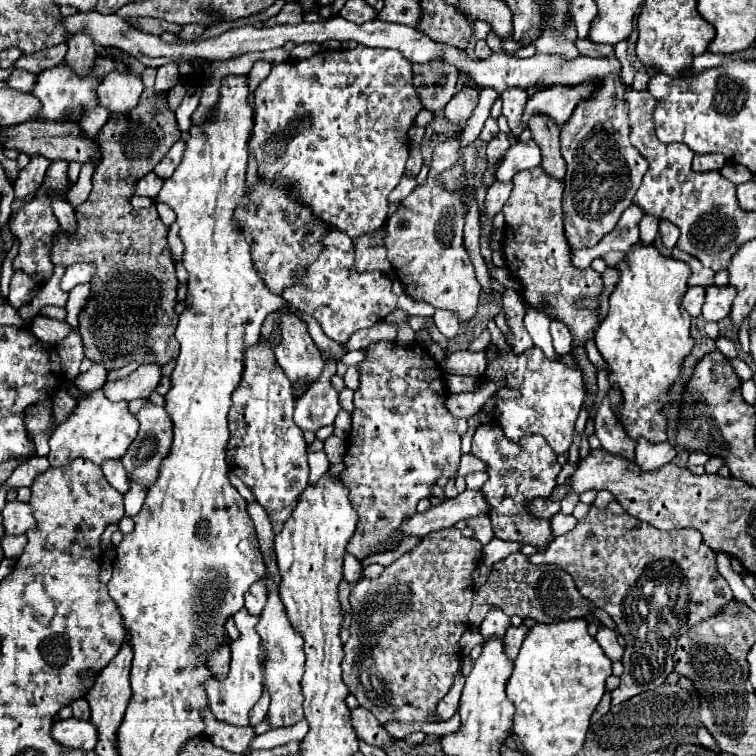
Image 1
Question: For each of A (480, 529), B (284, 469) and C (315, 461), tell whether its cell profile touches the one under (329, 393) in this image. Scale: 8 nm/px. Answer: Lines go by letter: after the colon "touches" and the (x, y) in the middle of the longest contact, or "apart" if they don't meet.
A: apart
B: touches (293, 417)
C: apart

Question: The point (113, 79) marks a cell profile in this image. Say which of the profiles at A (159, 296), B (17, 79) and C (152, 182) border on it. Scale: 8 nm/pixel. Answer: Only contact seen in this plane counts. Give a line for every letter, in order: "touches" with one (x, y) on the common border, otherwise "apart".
A: touches (133, 107)
B: apart
C: apart

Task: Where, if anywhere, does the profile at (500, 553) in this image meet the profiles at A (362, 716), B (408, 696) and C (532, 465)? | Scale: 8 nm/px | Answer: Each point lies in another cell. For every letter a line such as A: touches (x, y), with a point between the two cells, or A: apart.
A: apart
B: touches (482, 553)
C: touches (508, 540)

